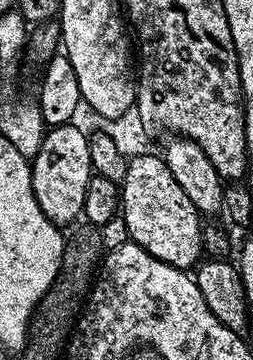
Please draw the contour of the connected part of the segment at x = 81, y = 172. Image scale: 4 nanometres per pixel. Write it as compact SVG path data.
M76 124L51 127L45 133L42 144L35 158L30 162L32 168L32 187L34 196L42 212L51 222L65 224L75 223L81 217L84 208L84 197L89 180L94 176L90 164L88 134L80 131Z

